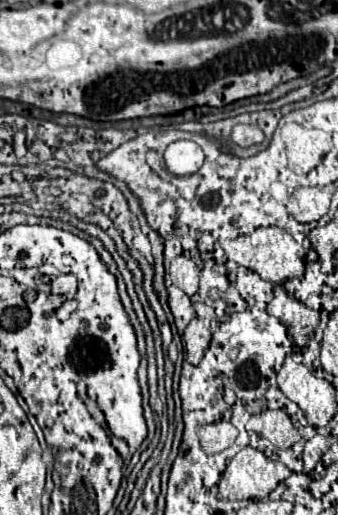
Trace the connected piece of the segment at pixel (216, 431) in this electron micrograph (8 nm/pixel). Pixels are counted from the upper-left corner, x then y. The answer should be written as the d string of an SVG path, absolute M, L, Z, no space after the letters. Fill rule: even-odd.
M220 419L200 427L198 437L202 450L207 455L222 452L231 446L237 438L236 427L228 420Z

